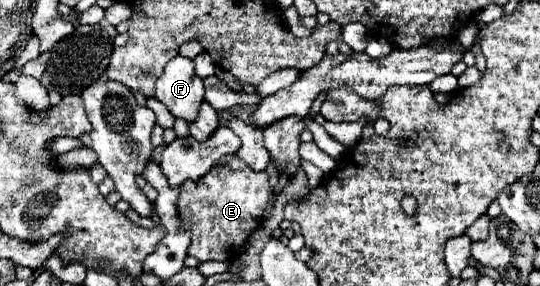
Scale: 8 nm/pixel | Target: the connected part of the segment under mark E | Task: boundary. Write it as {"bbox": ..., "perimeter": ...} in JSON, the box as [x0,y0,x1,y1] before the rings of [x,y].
{"bbox":[178,157,270,261],"perimeter":[[[238,157],[228,159],[224,165],[214,167],[198,181],[182,183],[178,197],[178,213],[182,227],[192,233],[188,255],[198,261],[236,261],[242,245],[260,227],[264,209],[270,197],[270,183],[266,171],[252,171]]]}

